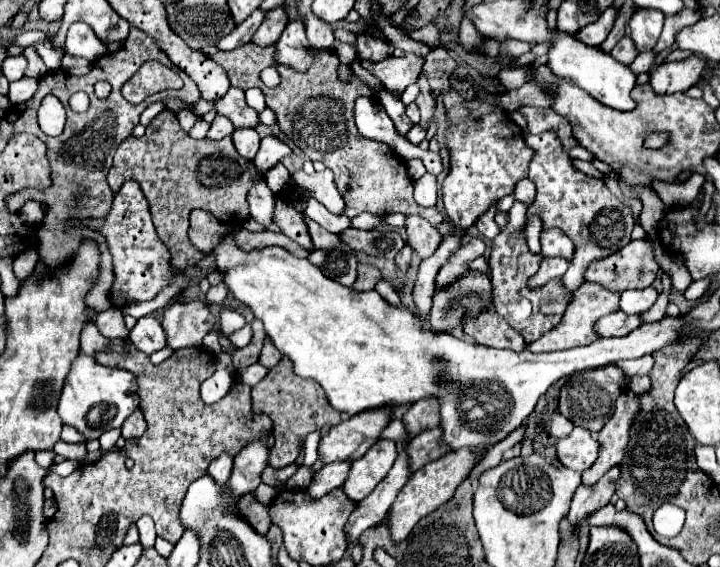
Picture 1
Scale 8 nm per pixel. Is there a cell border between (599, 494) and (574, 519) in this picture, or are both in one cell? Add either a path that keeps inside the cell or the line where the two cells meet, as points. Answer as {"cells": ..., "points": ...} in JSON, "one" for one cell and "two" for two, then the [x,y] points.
{"cells":"one","points":[[583,507]]}

